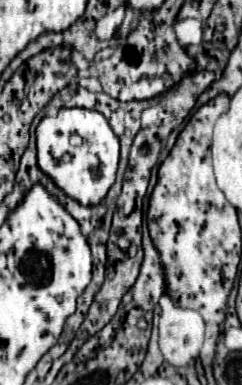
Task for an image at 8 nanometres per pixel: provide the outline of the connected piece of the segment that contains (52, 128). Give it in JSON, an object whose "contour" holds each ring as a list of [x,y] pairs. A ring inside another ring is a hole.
{"contour":[[[60,108],[56,116],[44,116],[36,128],[38,140],[38,166],[52,178],[52,182],[72,200],[94,206],[104,200],[110,186],[116,180],[120,144],[118,136],[112,132],[108,120],[100,112],[84,108]],[[78,134],[82,146],[72,146],[70,136]]]}

